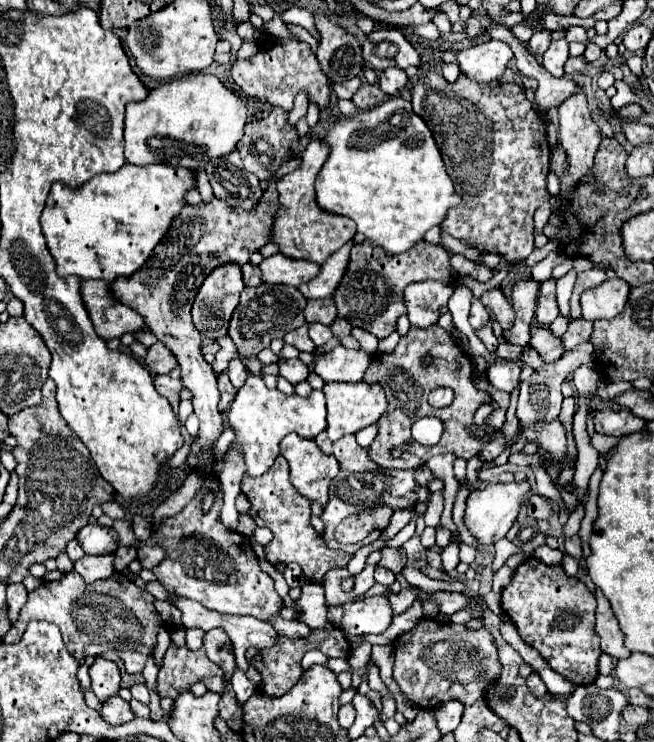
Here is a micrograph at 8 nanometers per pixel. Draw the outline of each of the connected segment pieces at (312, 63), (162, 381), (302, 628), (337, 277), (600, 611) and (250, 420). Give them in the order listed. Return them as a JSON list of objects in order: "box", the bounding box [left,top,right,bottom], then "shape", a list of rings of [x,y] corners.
[{"box":[232,38,332,110],"shape":[[[264,38],[260,42],[258,54],[254,54],[248,60],[238,60],[232,64],[232,78],[248,96],[274,104],[274,106],[280,106],[282,110],[292,110],[292,106],[294,106],[292,100],[298,92],[306,92],[308,100],[312,104],[316,104],[320,110],[330,106],[332,84],[330,84],[328,76],[322,72],[310,44],[302,42],[302,40]]]},{"box":[154,368,182,410],"shape":[[[174,368],[170,374],[156,376],[156,378],[154,378],[154,386],[158,388],[158,392],[160,392],[162,396],[168,398],[168,402],[174,404],[174,410],[178,410],[180,390],[182,390],[182,384],[180,384],[180,370]]]},{"box":[270,616,312,638],"shape":[[[280,616],[276,620],[270,620],[272,626],[276,626],[276,630],[288,638],[308,638],[312,634],[312,628],[306,626],[304,622],[294,622],[294,620],[282,620]]]},{"box":[300,242,352,298],"shape":[[[348,242],[344,248],[340,248],[340,252],[332,254],[332,258],[328,258],[324,264],[322,264],[322,270],[320,274],[310,280],[308,284],[302,284],[300,286],[300,292],[306,296],[306,298],[330,298],[334,296],[338,284],[342,282],[346,270],[348,270],[348,264],[350,264],[350,248],[352,248],[352,242]]]},{"box":[596,590,630,658],"shape":[[[596,590],[596,602],[598,602],[598,608],[596,608],[596,634],[600,636],[600,646],[602,646],[602,652],[614,656],[614,658],[628,658],[630,656],[630,650],[626,650],[624,646],[624,636],[618,628],[618,620],[606,600],[606,596]]]},{"box":[228,374,326,476],"shape":[[[248,374],[246,384],[238,390],[232,402],[228,422],[236,430],[234,444],[244,448],[248,474],[260,476],[274,464],[274,458],[280,454],[280,440],[286,434],[298,432],[304,438],[316,438],[316,434],[326,428],[326,398],[322,390],[314,390],[306,398],[298,394],[288,396],[280,390],[268,390],[260,376]]]}]

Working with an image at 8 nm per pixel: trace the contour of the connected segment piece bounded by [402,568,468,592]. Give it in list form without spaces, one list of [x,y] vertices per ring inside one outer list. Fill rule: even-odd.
[[[404,568],[402,574],[404,574],[404,578],[408,580],[410,586],[426,590],[426,592],[434,592],[434,590],[460,590],[460,592],[464,592],[464,590],[468,590],[464,582],[450,584],[450,582],[444,582],[444,580],[432,580],[426,574],[422,574],[420,570],[412,570],[412,568]]]

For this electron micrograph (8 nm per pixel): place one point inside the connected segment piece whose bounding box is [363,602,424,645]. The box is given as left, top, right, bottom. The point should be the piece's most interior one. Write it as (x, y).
(404, 622)

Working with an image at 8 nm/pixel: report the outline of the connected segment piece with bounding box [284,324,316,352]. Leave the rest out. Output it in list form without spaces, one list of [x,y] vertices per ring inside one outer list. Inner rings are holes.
[[[304,324],[304,326],[298,328],[298,330],[288,332],[288,336],[284,336],[284,342],[296,346],[296,348],[302,350],[302,352],[314,352],[314,348],[316,348],[314,342],[312,342],[310,336],[308,336],[308,324]]]

